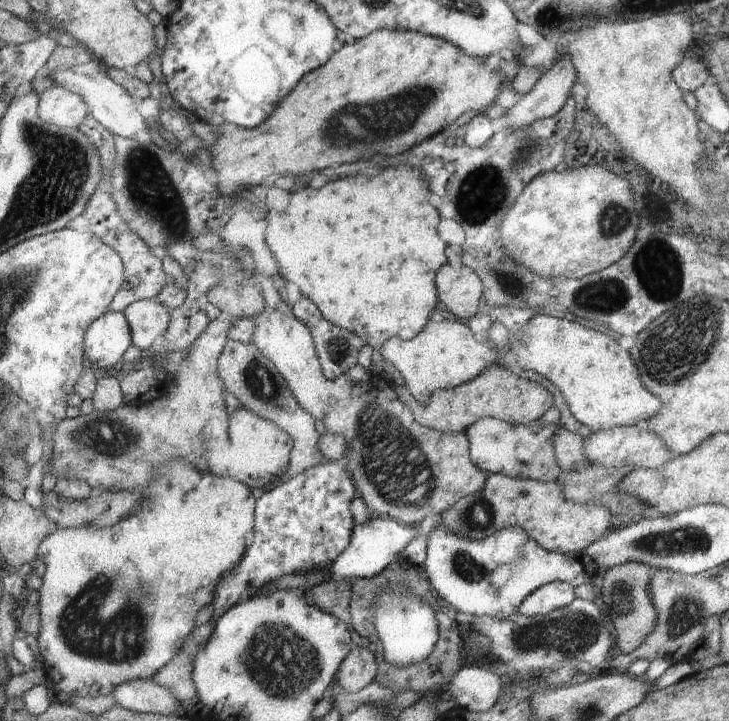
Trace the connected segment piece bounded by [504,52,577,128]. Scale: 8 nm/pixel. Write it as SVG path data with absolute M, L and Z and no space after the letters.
M564 52L530 92L523 94L512 108L507 108L504 115L507 127L528 126L530 122L536 122L540 118L554 116L558 110L562 110L576 83L576 72L570 54Z

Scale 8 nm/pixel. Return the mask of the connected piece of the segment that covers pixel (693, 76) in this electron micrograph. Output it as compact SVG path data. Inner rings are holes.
M692 48L680 62L680 66L672 70L672 78L682 92L694 92L696 88L709 82L710 71L706 70L706 64L702 62L698 51L697 48Z

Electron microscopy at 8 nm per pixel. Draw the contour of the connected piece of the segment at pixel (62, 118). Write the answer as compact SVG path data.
M52 86L40 94L40 100L41 117L59 127L81 128L91 113L86 99L66 87Z

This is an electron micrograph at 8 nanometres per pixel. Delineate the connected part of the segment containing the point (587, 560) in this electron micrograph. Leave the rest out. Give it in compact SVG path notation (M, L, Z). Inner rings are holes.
M511 526L498 530L484 540L470 540L454 534L447 528L434 528L427 535L428 557L424 564L430 583L436 590L436 595L444 605L444 610L450 612L465 612L476 617L510 618L519 612L519 606L524 598L530 596L538 587L552 582L566 582L573 588L582 584L592 584L597 574L597 566L586 552L560 554L550 552L534 542L520 526Z

